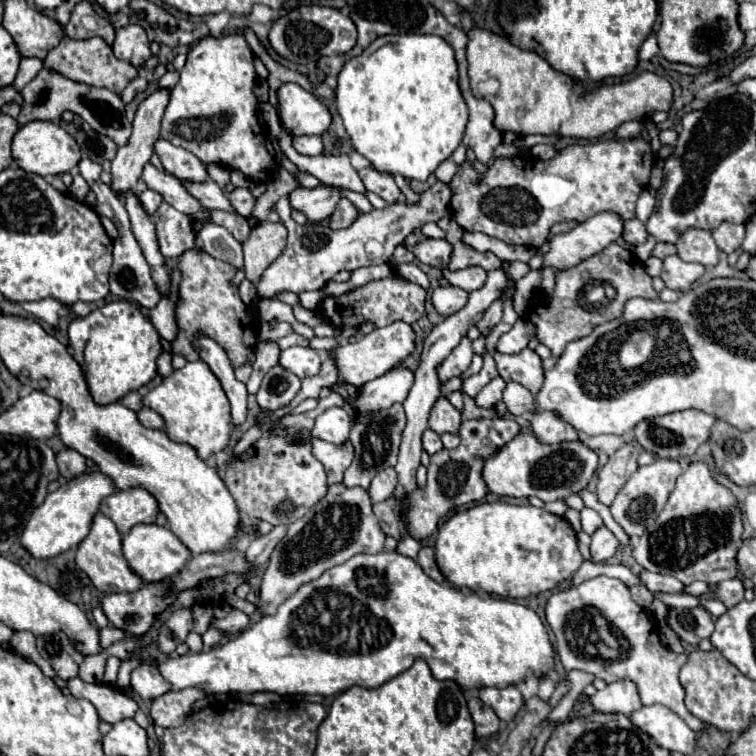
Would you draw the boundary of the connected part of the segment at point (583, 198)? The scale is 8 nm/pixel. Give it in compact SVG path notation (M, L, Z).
M597 140L587 144L569 144L557 152L551 160L531 158L525 160L521 156L515 158L495 158L487 172L479 172L471 162L463 162L459 172L453 176L449 188L453 190L451 198L451 216L465 232L483 232L487 236L495 236L513 246L533 246L539 248L547 242L551 226L559 222L585 222L599 212L619 214L621 220L635 218L635 202L639 194L649 184L649 174L655 164L655 154L647 140Z

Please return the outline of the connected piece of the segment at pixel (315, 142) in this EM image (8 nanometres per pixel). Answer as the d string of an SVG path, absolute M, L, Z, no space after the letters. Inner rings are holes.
M299 136L299 138L293 138L293 148L299 154L317 156L323 152L323 142L319 136Z

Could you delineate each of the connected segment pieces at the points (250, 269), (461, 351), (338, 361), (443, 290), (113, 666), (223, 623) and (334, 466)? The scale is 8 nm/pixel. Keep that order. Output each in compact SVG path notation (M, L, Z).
M261 222L253 226L247 244L243 244L245 278L255 284L263 274L263 270L267 268L267 264L271 264L271 260L275 260L275 256L283 252L285 240L287 228L281 222L279 224Z
M465 336L457 348L451 350L451 354L437 366L437 376L439 380L449 380L453 376L461 376L463 372L469 370L471 366L471 358L473 358L473 350L471 350L471 340Z
M393 322L385 328L375 328L373 332L361 336L353 344L345 346L335 346L329 354L339 370L339 378L353 384L353 386L363 386L369 380L375 380L377 376L383 376L387 370L397 366L403 358L407 358L415 348L415 334L413 328L405 322Z
M439 286L431 294L431 302L435 310L445 318L459 312L467 304L467 300L469 300L469 294L455 286Z
M110 656L106 661L103 683L109 686L116 685L116 679L121 661L114 656Z
M233 608L225 618L221 618L221 620L213 618L211 626L219 628L223 632L229 632L229 636L233 636L237 632L243 632L249 626L249 616L245 612L241 612L241 610L237 610L237 608Z
M313 438L313 454L315 458L325 466L327 472L327 484L337 484L343 478L343 472L347 470L347 466L353 460L353 444L347 440L341 446L337 444L329 444L323 440Z

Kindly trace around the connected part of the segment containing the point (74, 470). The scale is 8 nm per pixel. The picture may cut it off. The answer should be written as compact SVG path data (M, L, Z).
M63 448L57 454L57 466L59 466L59 474L65 476L67 480L71 480L85 472L85 458L77 450Z

